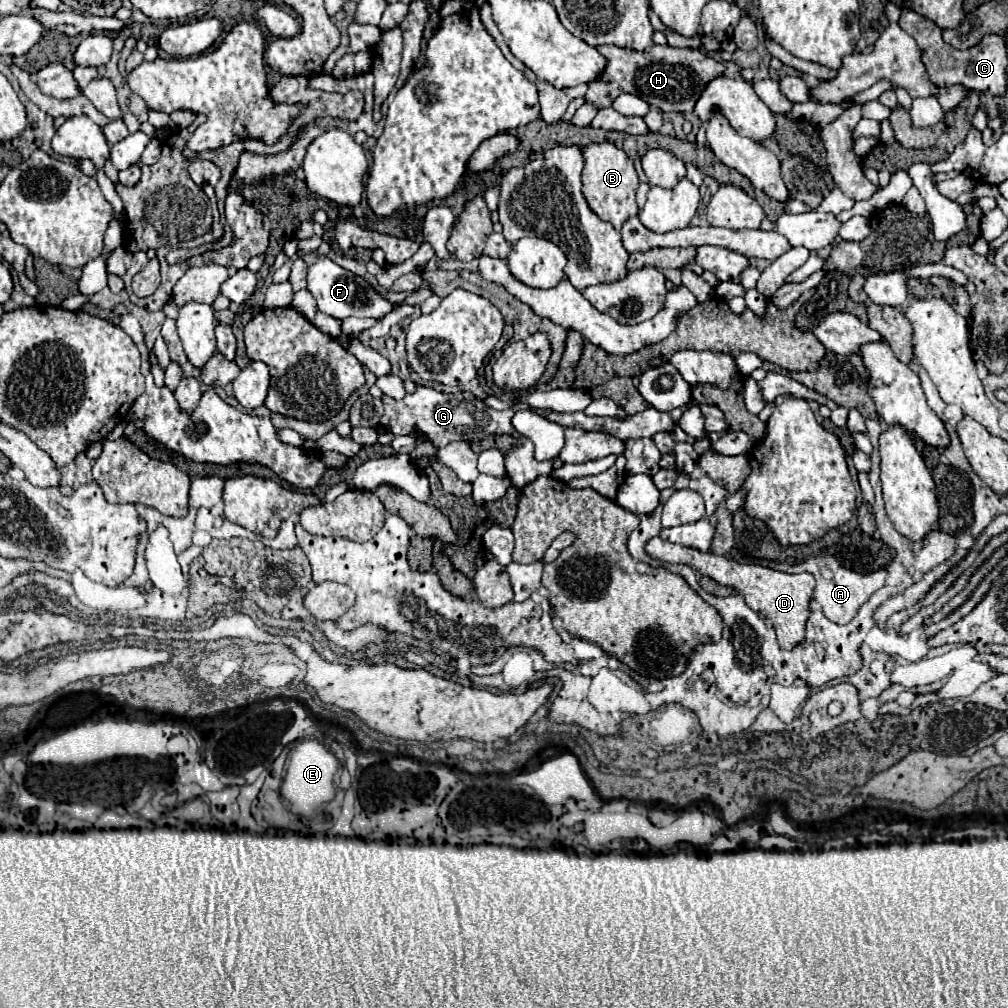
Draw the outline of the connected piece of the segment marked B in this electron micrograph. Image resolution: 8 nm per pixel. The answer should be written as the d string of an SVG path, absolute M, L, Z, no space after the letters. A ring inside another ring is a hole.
M592 143L584 147L584 159L586 167L582 173L582 193L588 199L590 209L604 221L612 223L618 231L622 229L622 223L638 213L638 205L634 201L636 189L638 189L638 175L634 169L632 159L616 149L612 143Z

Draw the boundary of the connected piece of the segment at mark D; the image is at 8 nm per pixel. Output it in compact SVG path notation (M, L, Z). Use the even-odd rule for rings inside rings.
M654 537L646 545L646 551L648 551L648 555L652 555L664 563L686 563L692 569L698 569L702 575L708 575L716 583L734 587L738 593L744 595L750 609L764 613L772 621L782 649L792 649L794 645L798 645L804 639L804 625L806 625L806 619L810 613L808 603L810 603L812 591L814 591L814 577L810 573L792 573L790 575L790 573L782 573L782 571L776 571L770 567L762 567L762 565L738 563L730 557L714 555L710 551L704 553L704 551L698 551L692 547L664 541L660 537Z

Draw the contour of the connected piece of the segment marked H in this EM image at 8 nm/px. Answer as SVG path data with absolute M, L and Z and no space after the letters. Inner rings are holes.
M600 45L596 49L606 57L606 67L594 81L590 81L586 101L594 103L598 109L610 107L622 93L632 93L642 97L652 107L658 107L660 111L686 113L694 109L694 103L704 91L704 85L724 71L722 63L716 63L696 49L674 49L670 45L654 45L646 53L622 49L616 45Z

